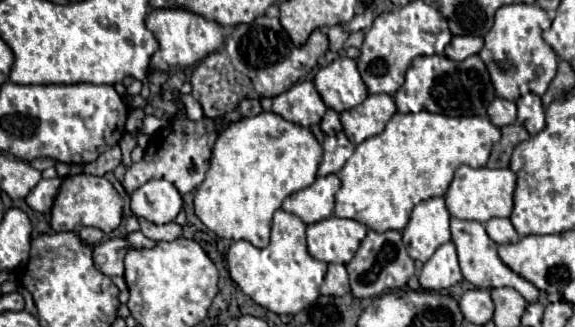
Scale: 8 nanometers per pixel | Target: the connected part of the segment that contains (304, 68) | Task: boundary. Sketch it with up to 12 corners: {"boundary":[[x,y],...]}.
{"boundary":[[279,18],[229,34],[193,70],[207,118],[279,96],[317,67],[327,36],[291,48]]}

